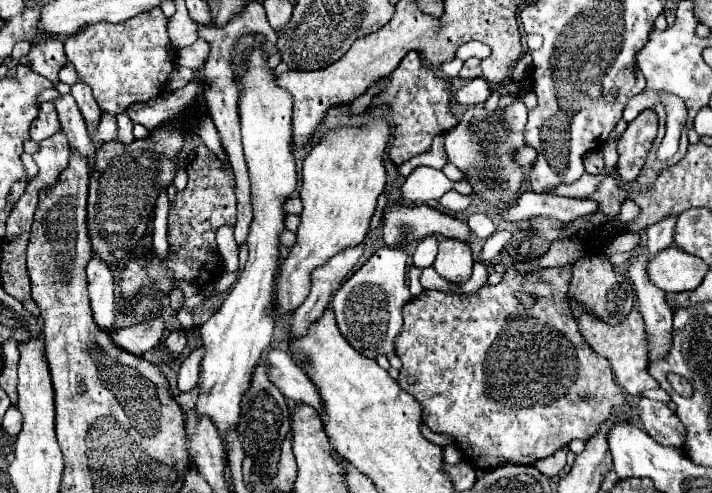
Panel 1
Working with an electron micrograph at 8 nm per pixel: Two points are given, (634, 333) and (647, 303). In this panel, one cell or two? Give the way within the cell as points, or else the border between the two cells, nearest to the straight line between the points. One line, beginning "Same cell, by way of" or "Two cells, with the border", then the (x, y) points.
Two cells, with the border (636, 307), (638, 308), (638, 311), (640, 312), (642, 319), (644, 319), (644, 329), (646, 332), (646, 339), (648, 342), (647, 358), (649, 364)

